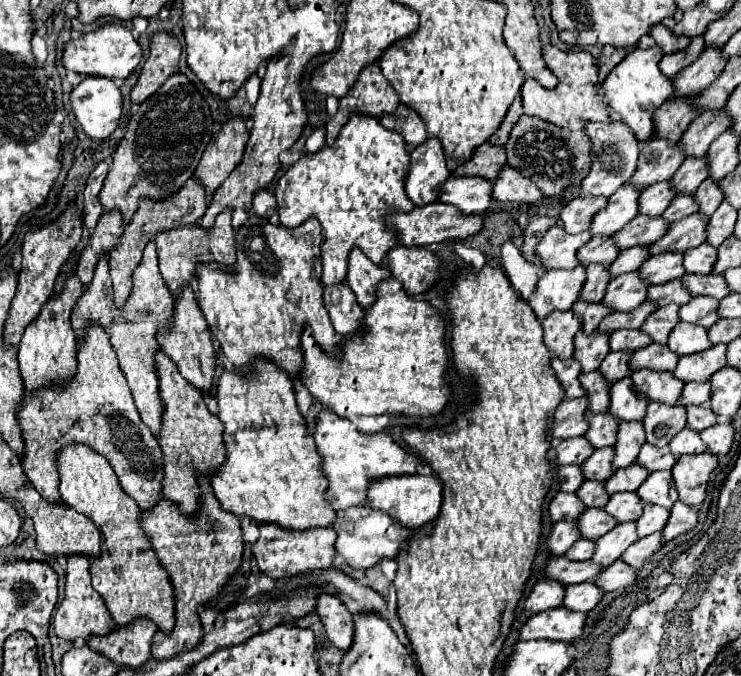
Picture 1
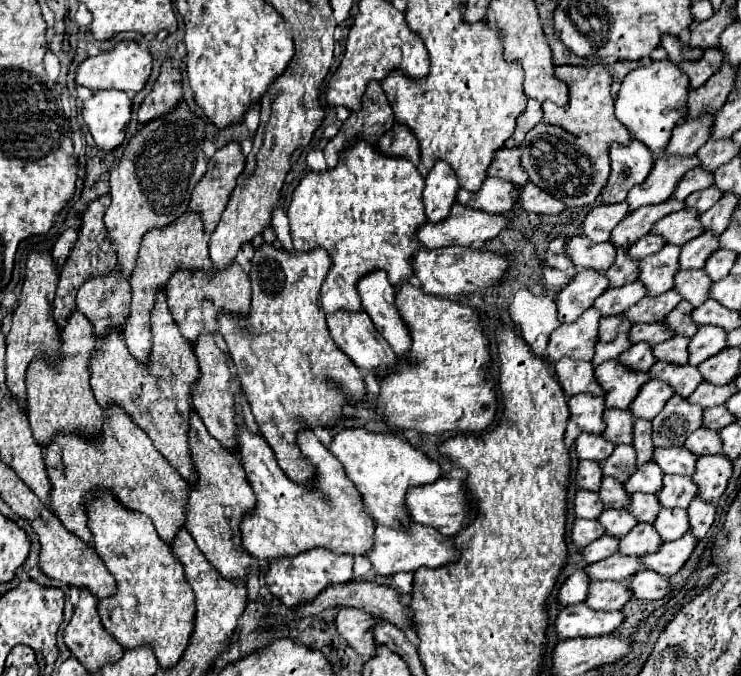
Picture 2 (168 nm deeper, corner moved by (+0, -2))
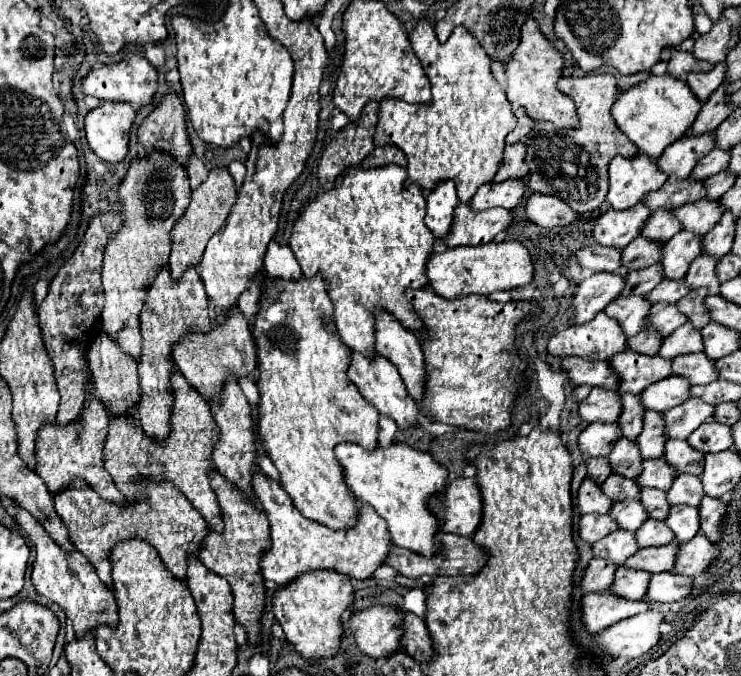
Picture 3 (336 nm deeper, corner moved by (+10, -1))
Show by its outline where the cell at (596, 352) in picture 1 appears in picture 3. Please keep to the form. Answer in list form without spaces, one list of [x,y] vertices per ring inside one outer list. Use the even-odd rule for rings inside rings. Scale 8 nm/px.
[[[625,297],[619,301],[611,301],[605,307],[605,313],[617,319],[619,327],[625,331],[625,337],[633,337],[643,329],[649,307],[651,305],[645,303],[643,297]]]

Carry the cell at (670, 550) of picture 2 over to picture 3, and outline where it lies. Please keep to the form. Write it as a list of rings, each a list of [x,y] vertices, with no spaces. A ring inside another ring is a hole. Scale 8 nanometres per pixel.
[[[697,533],[691,541],[679,545],[671,571],[677,575],[695,577],[707,569],[707,565],[717,557],[717,553],[717,547],[709,539],[705,539],[705,535]]]

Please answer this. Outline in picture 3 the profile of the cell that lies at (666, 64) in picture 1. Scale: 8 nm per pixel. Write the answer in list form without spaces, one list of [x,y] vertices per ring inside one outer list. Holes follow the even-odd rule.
[[[717,63],[707,73],[691,73],[691,75],[685,75],[685,81],[687,81],[689,89],[693,91],[693,95],[699,101],[705,101],[723,83],[723,75],[725,75],[725,63]]]

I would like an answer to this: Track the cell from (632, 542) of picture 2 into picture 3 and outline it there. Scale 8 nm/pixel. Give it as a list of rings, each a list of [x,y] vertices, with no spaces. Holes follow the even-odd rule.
[[[647,519],[635,531],[635,539],[637,539],[639,547],[663,547],[663,545],[669,545],[673,541],[673,533],[669,529],[665,529],[663,521]]]

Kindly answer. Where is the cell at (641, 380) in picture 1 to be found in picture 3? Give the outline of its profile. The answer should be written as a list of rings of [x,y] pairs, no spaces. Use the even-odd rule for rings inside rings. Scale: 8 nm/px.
[[[701,353],[679,355],[679,357],[671,359],[671,363],[673,363],[673,373],[687,379],[691,385],[705,385],[705,383],[711,383],[713,379],[717,379],[713,361],[705,359],[705,355],[701,355]]]

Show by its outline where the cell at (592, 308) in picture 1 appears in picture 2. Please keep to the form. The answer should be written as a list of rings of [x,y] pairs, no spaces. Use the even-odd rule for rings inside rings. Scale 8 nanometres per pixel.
[[[639,280],[619,286],[619,288],[609,288],[603,296],[599,296],[595,300],[595,308],[601,310],[603,316],[607,314],[623,314],[627,308],[631,308],[635,302],[639,302],[643,296],[647,294],[647,290],[643,288],[643,284],[639,284]]]

